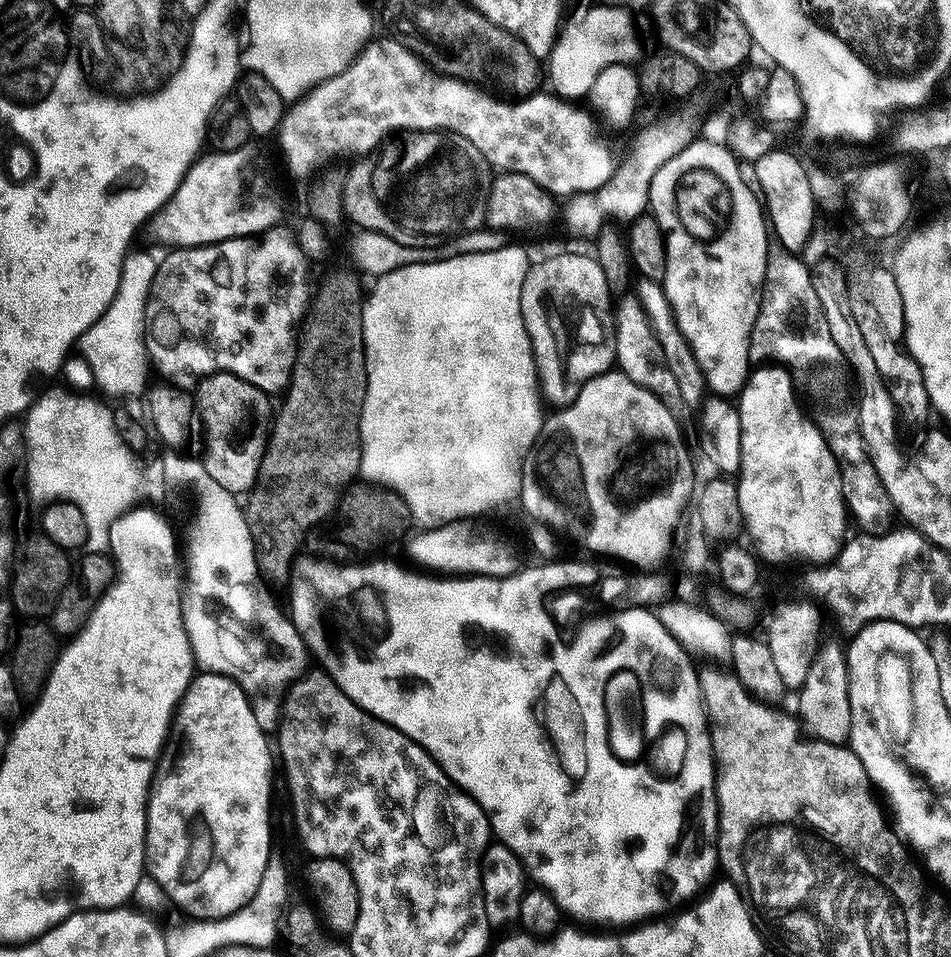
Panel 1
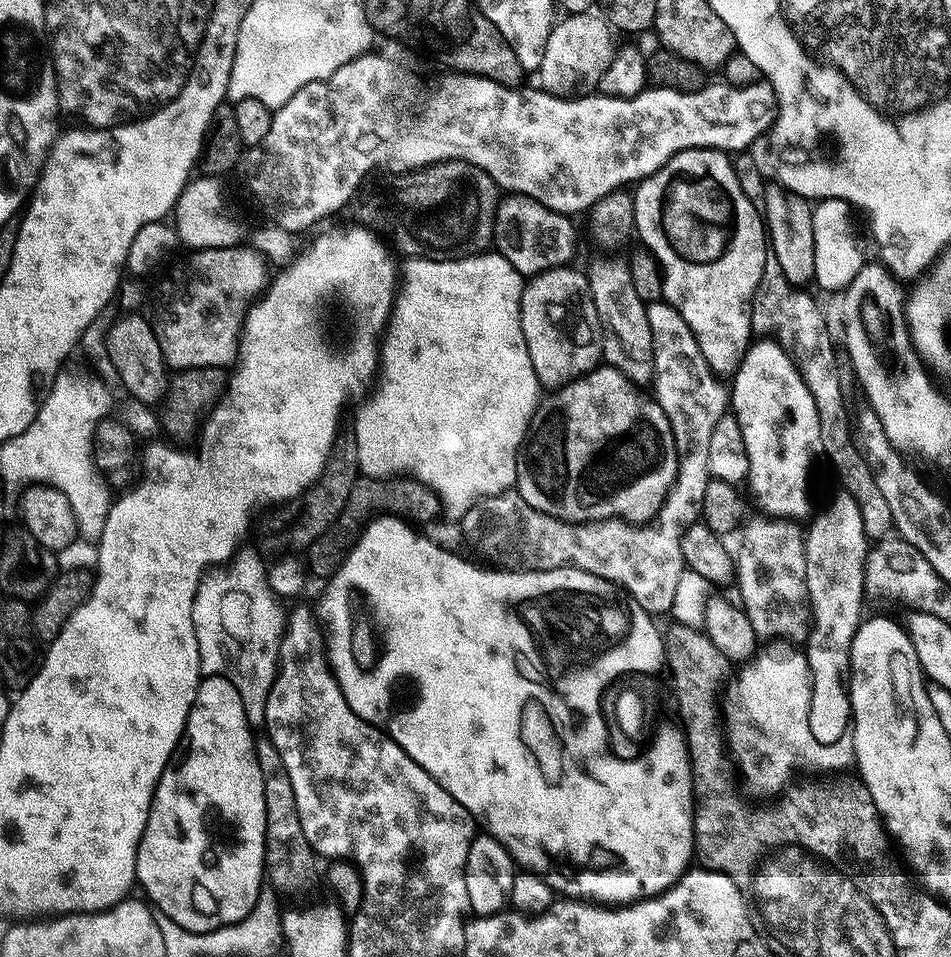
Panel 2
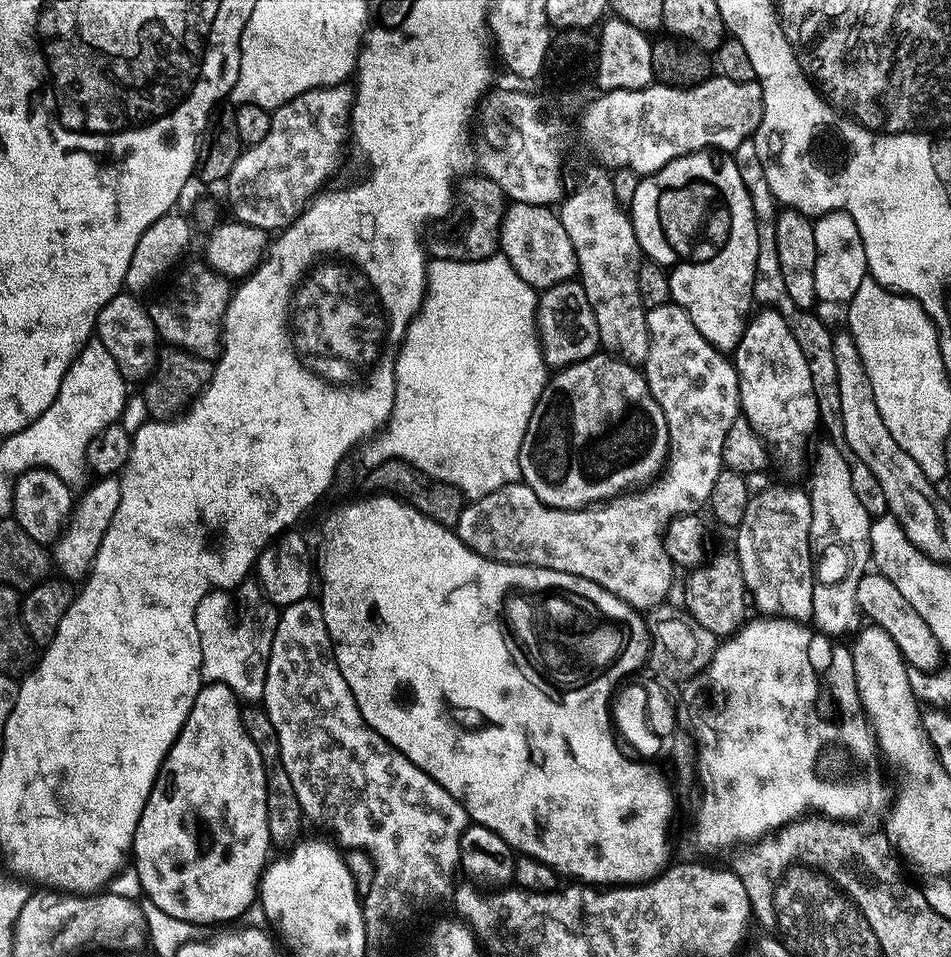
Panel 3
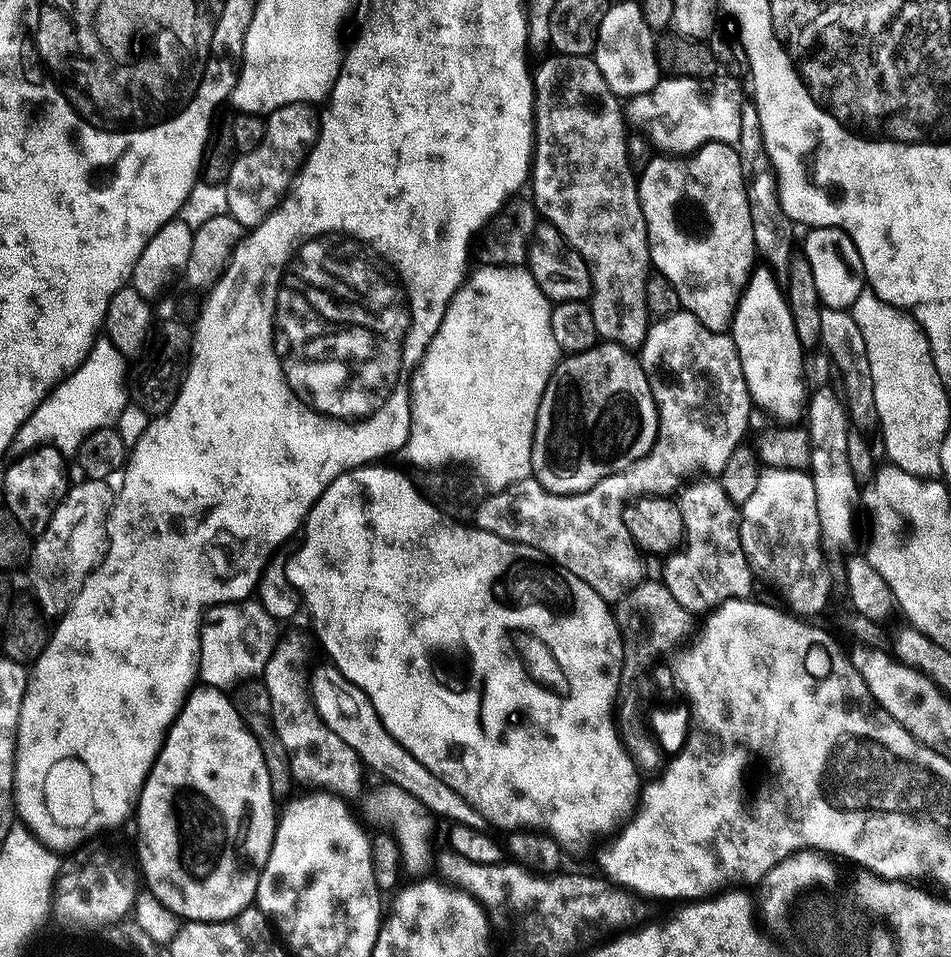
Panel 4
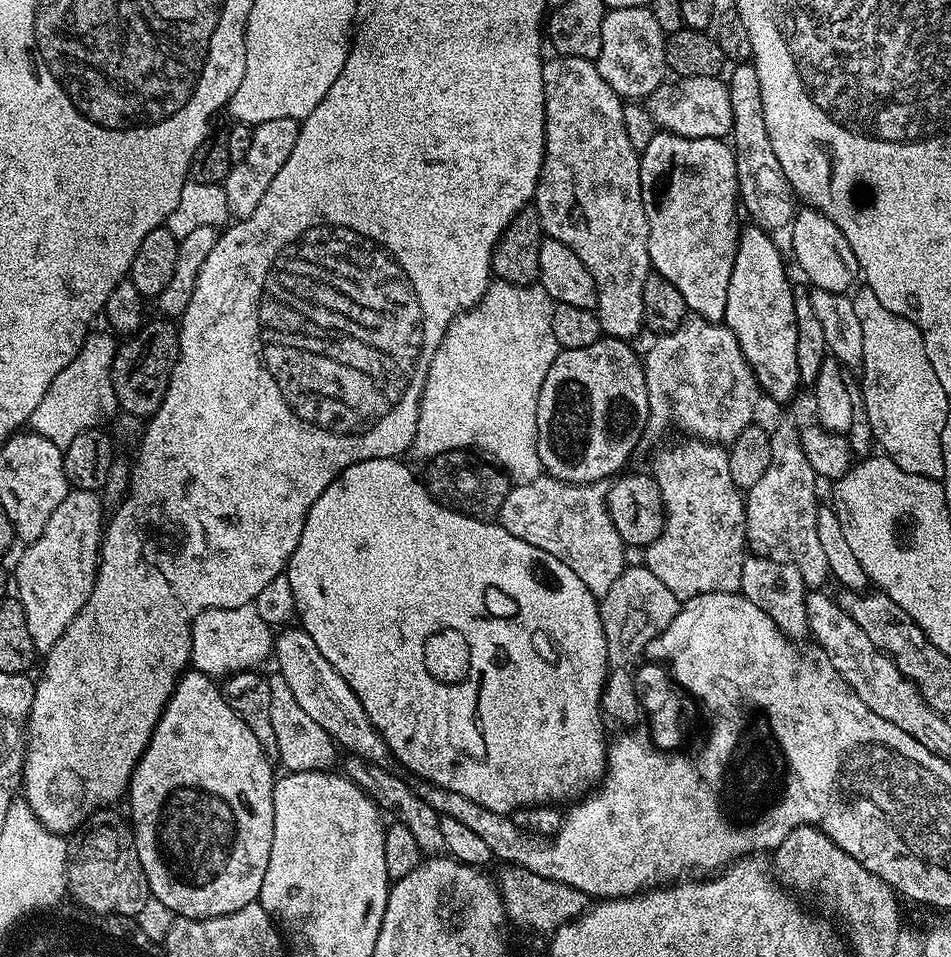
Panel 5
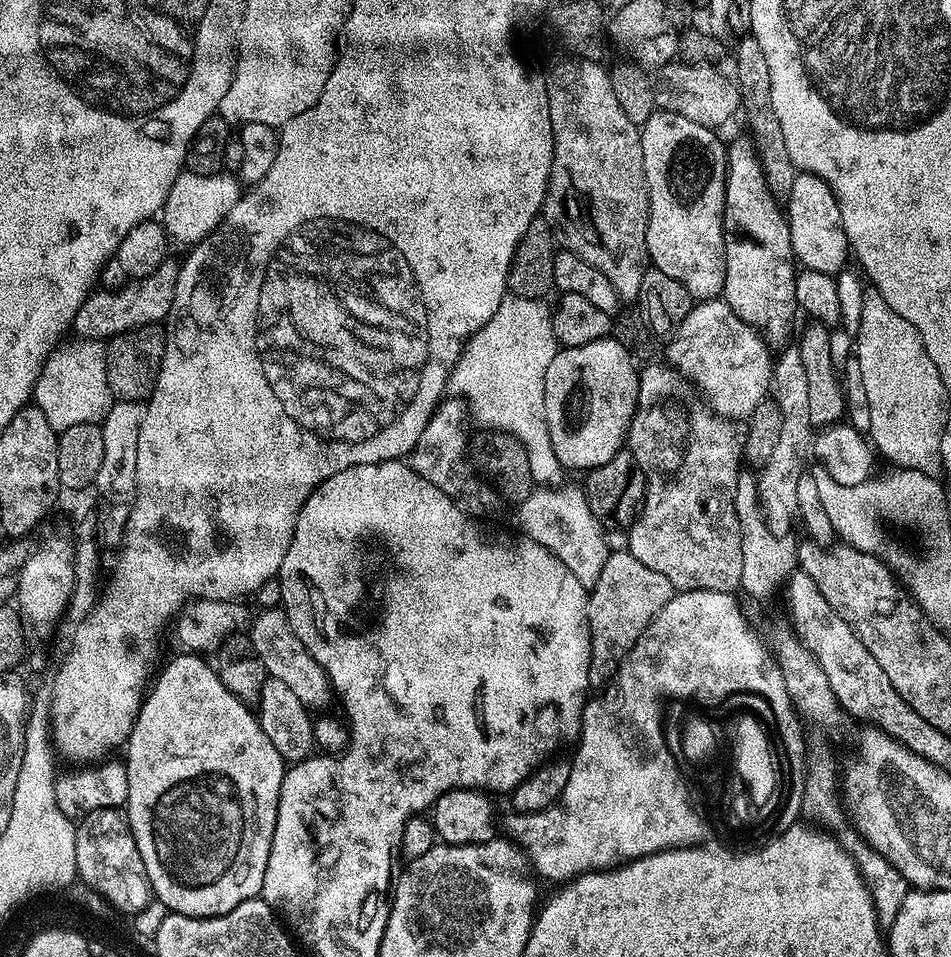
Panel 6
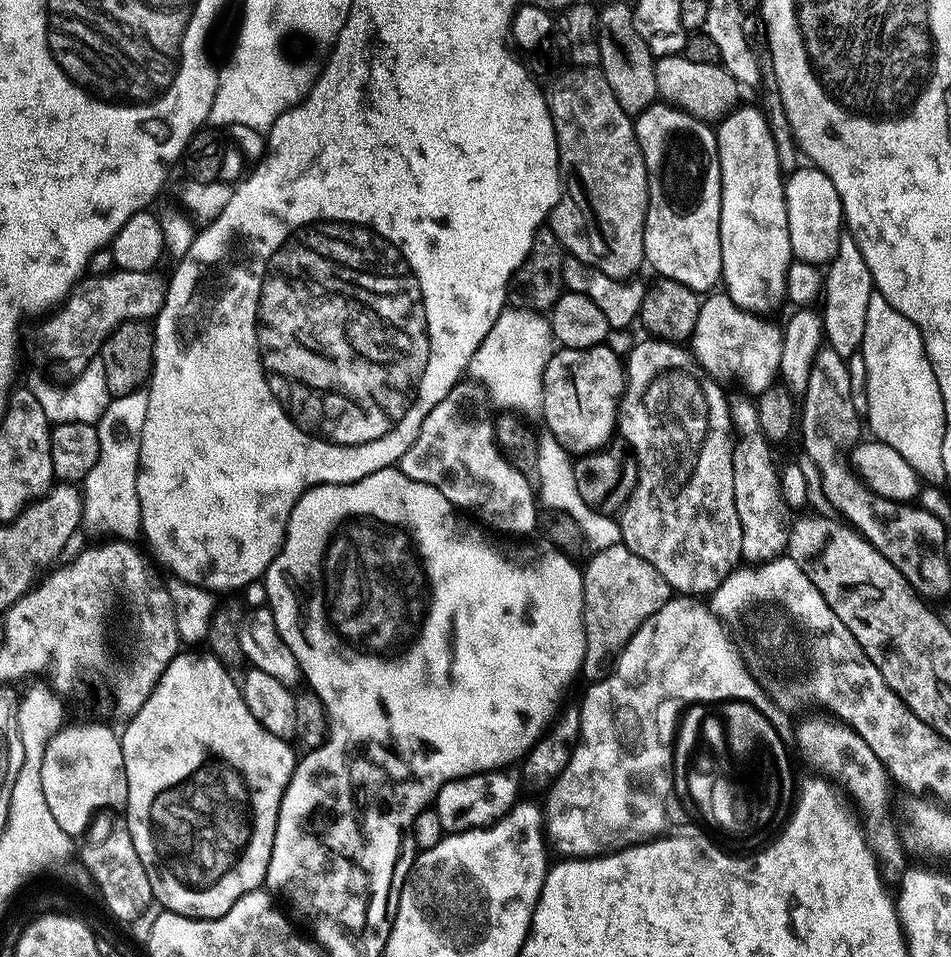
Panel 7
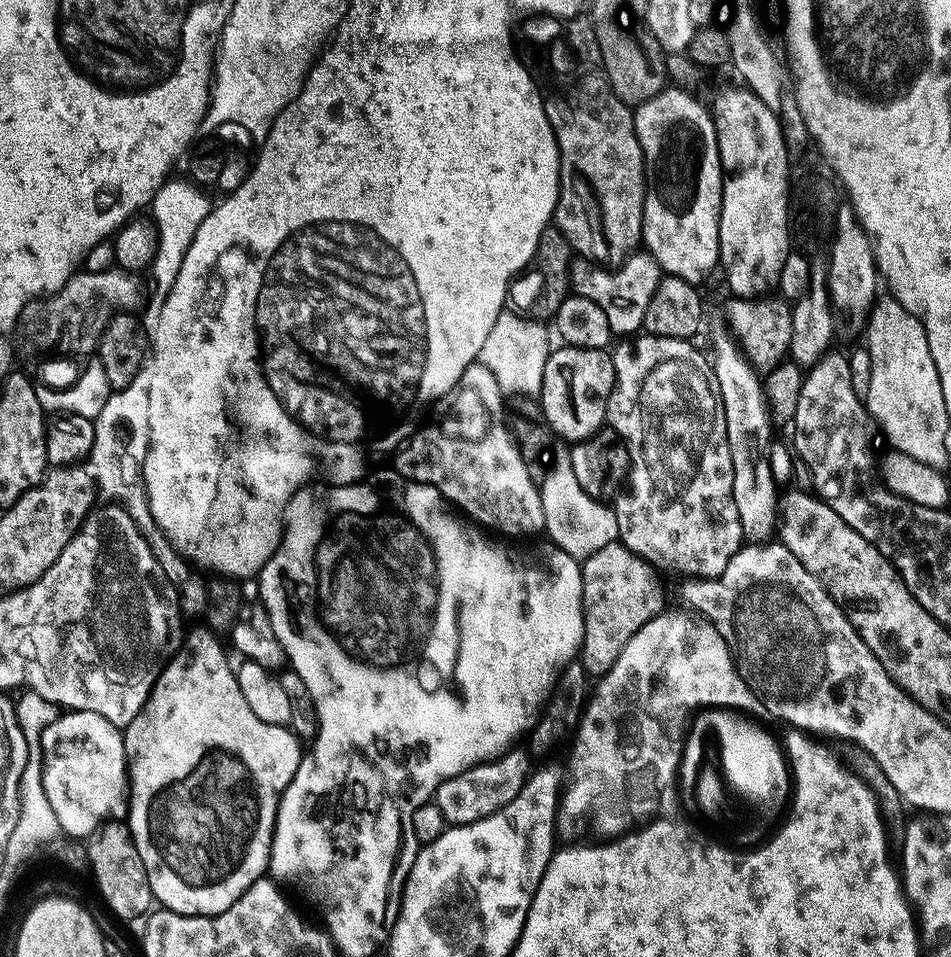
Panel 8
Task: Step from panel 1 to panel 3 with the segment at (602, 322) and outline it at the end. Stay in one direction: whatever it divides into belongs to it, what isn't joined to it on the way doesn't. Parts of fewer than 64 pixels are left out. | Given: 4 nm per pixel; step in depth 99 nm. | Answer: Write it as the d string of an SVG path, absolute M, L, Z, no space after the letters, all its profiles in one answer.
M575 279L545 288L539 293L536 306L536 328L540 333L540 348L544 351L544 362L549 369L559 370L574 362L597 355L600 348L598 322L586 298L586 290Z

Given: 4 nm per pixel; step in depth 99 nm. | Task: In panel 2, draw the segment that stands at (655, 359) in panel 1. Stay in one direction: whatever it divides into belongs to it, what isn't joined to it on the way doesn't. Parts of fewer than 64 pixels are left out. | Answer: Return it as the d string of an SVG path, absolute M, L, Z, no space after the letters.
M616 254L600 255L604 256L598 257L586 268L586 275L600 322L604 325L604 360L632 383L651 385L656 371L646 301L638 294L638 290L634 290L627 259L619 260Z

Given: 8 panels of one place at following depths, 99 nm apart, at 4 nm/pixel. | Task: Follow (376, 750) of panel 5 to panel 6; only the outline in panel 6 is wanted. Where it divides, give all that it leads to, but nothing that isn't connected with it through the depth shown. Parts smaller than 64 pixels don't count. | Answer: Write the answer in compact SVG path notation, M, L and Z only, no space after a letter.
M283 607L268 608L265 612L256 612L250 624L252 630L252 648L257 660L262 662L262 666L269 676L278 678L278 682L286 682L290 690L294 690L304 705L310 710L324 708L328 703L333 703L334 693L332 684L328 681L328 675L314 662L312 655L298 642L296 635L292 633L292 627L286 617L284 617Z

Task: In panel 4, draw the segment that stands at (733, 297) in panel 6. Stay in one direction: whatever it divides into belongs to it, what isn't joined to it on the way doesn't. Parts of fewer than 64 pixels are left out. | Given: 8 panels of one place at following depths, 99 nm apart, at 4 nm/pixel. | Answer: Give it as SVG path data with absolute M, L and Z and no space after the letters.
M766 266L753 267L736 307L730 335L736 343L753 405L766 415L781 420L778 421L781 425L799 425L805 419L810 395L809 389L804 389L806 349L800 343L798 330L794 330L794 318L790 314L785 289Z

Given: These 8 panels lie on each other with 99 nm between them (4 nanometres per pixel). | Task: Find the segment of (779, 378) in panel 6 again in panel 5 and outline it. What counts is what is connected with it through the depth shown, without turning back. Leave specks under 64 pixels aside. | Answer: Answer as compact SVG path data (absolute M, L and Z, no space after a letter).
M784 420L775 429L771 429L772 437L772 461L770 470L754 482L754 486L747 489L746 503L744 505L744 534L746 544L753 553L761 556L770 556L773 558L787 558L791 563L796 564L802 576L802 582L805 589L820 590L825 587L824 583L829 583L830 573L828 563L826 562L826 550L818 539L818 518L816 510L818 501L816 501L816 474L818 478L818 468L800 442L801 429L792 425L790 421Z

